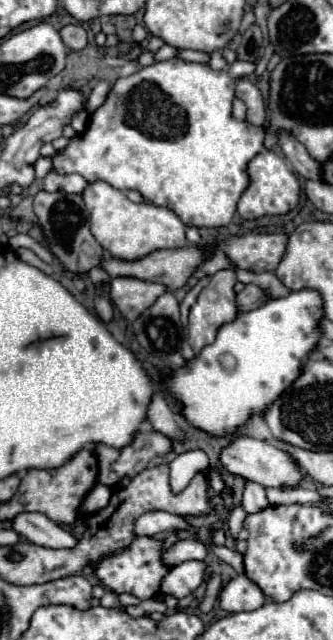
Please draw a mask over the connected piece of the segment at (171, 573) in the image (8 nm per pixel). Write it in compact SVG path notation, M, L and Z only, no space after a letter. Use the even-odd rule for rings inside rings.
M185 561L181 565L175 565L163 577L155 599L163 601L169 595L175 599L183 599L189 593L193 593L203 583L203 579L205 579L205 563L203 561Z

